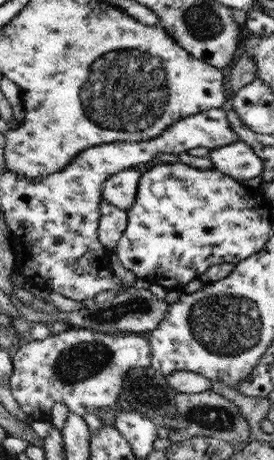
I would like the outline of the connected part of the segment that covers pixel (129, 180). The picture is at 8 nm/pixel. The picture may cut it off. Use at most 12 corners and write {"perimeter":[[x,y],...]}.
{"perimeter":[[123,169],[102,185],[102,199],[126,212],[135,203],[141,176]]}

